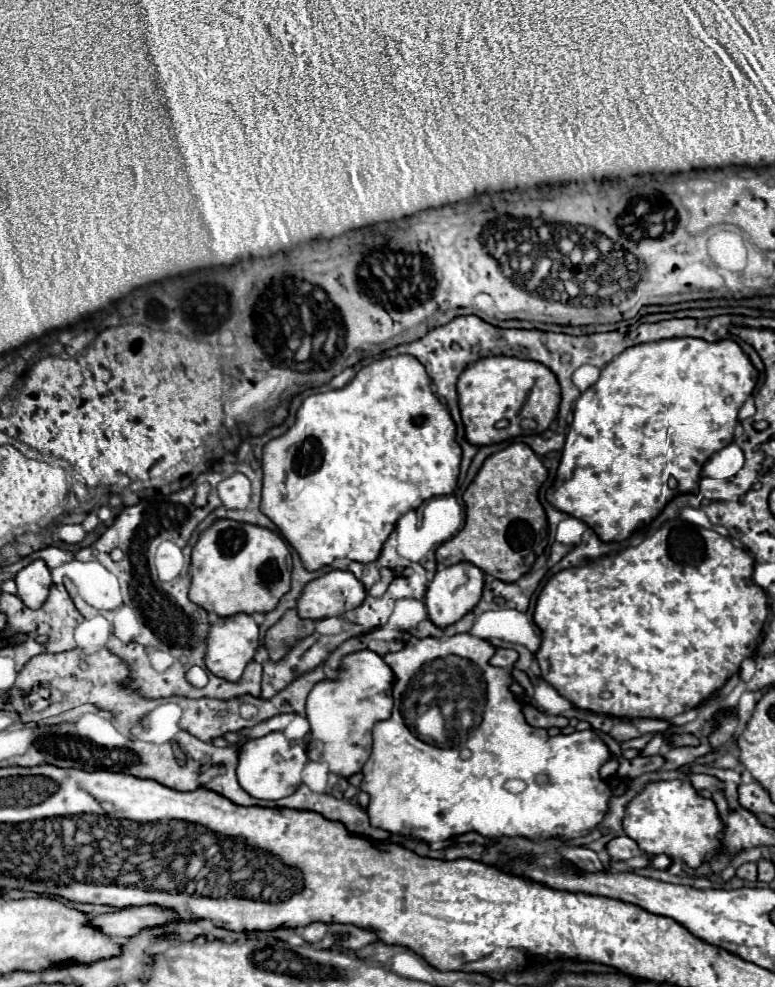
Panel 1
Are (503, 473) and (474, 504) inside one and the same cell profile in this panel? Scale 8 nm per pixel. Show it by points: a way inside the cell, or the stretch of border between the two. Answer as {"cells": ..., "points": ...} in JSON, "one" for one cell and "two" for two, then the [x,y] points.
{"cells":"one","points":[[497,482],[480,500]]}

